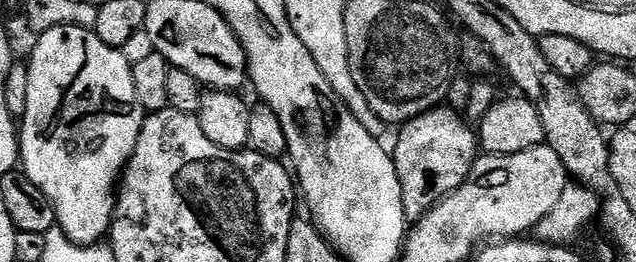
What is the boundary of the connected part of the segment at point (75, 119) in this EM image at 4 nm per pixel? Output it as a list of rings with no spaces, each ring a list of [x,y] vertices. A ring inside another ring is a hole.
[[[76,25],[54,26],[35,38],[36,46],[32,49],[32,58],[26,61],[28,74],[30,75],[30,91],[26,91],[26,111],[18,125],[20,134],[20,160],[22,171],[50,199],[50,203],[56,212],[56,225],[63,229],[68,239],[75,245],[95,245],[105,240],[106,234],[112,227],[112,214],[116,212],[116,194],[118,182],[127,166],[128,160],[132,158],[134,147],[138,143],[140,129],[144,125],[146,116],[143,109],[136,102],[134,95],[134,75],[132,65],[124,58],[123,52],[119,49],[112,49],[92,29],[83,29]]]

